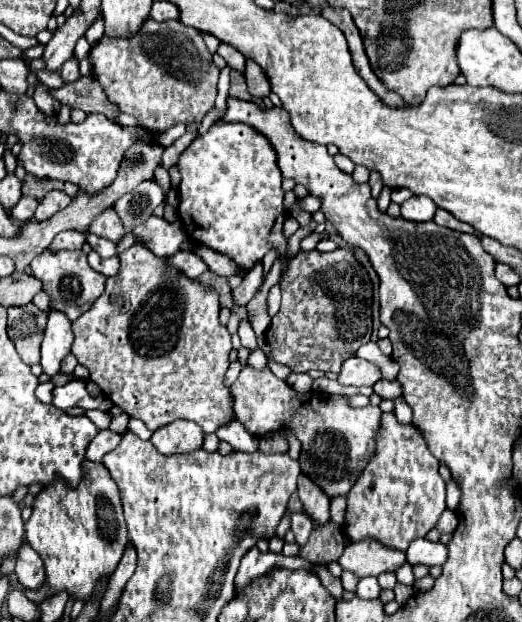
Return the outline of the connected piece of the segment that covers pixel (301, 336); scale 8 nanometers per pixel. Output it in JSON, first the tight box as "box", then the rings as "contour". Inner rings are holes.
{"box":[265,248,373,372],"contour":[[[337,248],[333,252],[299,252],[289,260],[285,276],[281,278],[283,306],[273,316],[273,322],[265,334],[269,344],[269,356],[291,368],[291,372],[339,372],[341,364],[351,358],[359,346],[371,340],[371,304],[373,304],[373,288],[365,268],[355,260],[349,248]]]}

